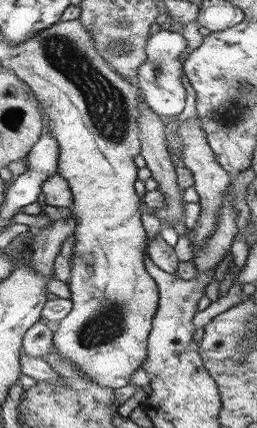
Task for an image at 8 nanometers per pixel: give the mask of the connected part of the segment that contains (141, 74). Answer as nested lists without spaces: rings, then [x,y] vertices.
[[[159,30],[150,35],[145,42],[144,60],[136,67],[136,82],[140,95],[148,106],[164,120],[172,119],[174,115],[183,111],[183,101],[185,101],[185,89],[181,84],[182,62],[179,55],[185,51],[187,41],[178,32]]]

